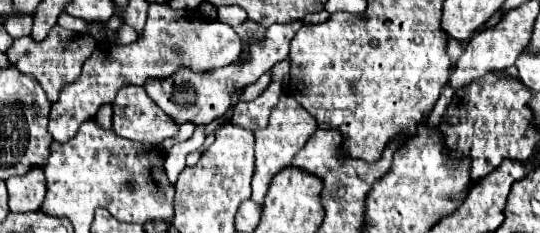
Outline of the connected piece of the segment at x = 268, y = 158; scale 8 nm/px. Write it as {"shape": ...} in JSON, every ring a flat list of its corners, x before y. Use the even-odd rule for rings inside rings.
{"shape":[[285,93,279,99,277,107,269,117,269,127,263,131,255,131,255,175,253,175,253,195,251,195,253,203,263,207,263,199,267,195,273,175,285,169,287,165,291,165,295,153,307,143,309,135,315,133,317,127,319,125,315,123,315,117,307,109,303,109,303,105,297,103,293,95]]}

